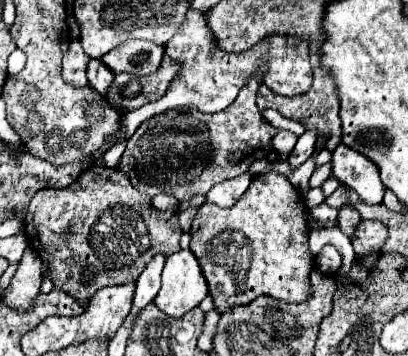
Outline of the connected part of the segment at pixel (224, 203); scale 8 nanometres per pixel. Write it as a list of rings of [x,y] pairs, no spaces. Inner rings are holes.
[[[243,173],[239,177],[227,179],[227,183],[217,183],[211,187],[211,191],[205,195],[209,203],[215,203],[219,207],[231,207],[249,187],[251,183],[251,173]]]

